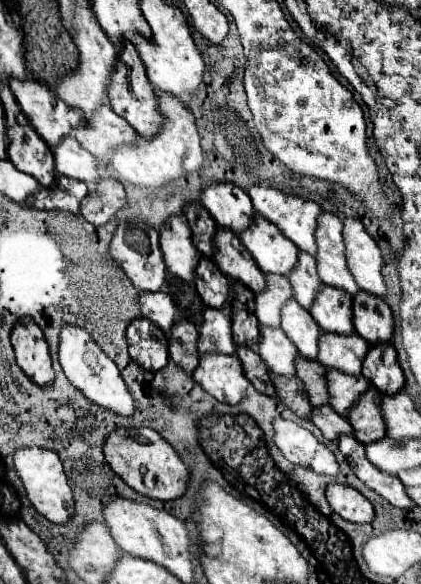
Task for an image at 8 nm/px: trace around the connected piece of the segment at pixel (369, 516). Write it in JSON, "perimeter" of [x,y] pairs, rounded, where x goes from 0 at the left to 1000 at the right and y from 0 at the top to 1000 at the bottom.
{"perimeter":[[[784,829],[774,836],[774,853],[789,873],[827,894],[874,897],[888,890],[884,863],[841,836],[812,829]]]}

